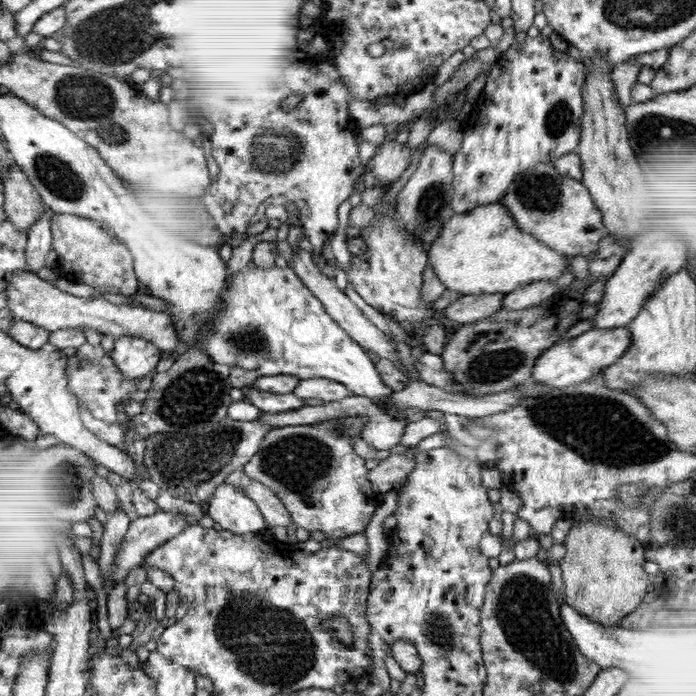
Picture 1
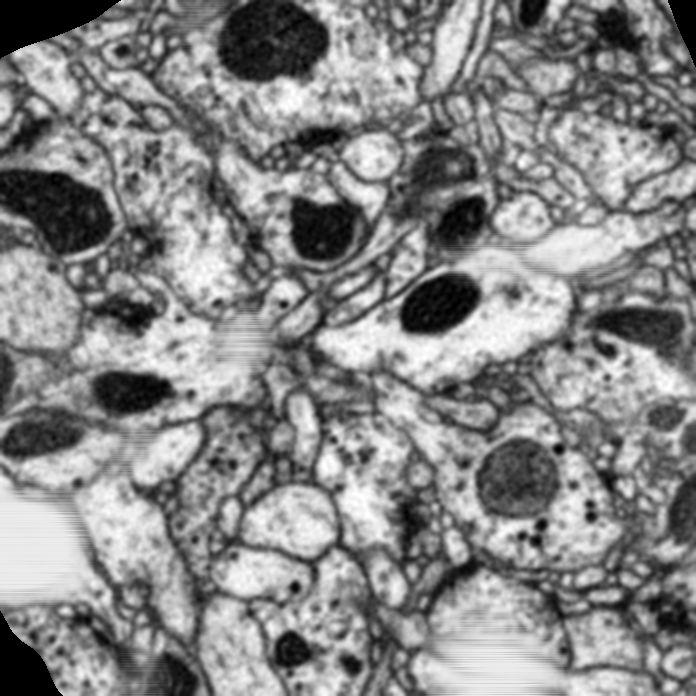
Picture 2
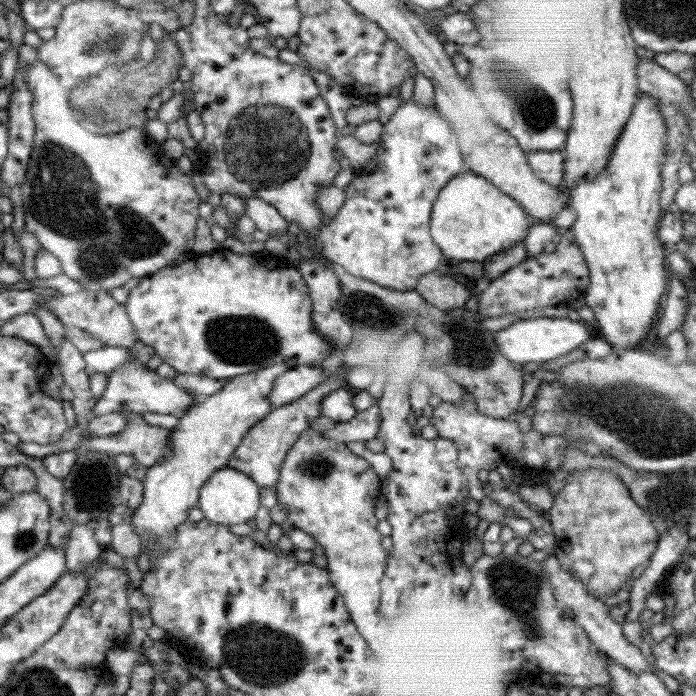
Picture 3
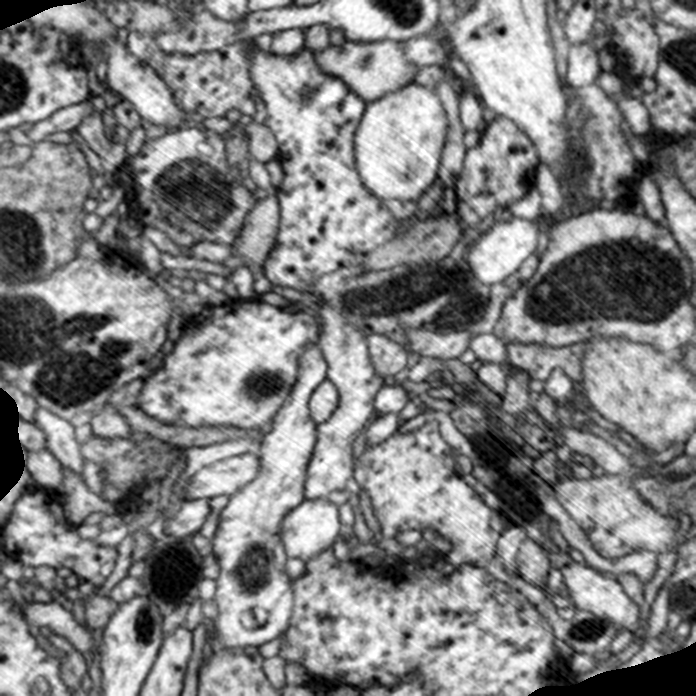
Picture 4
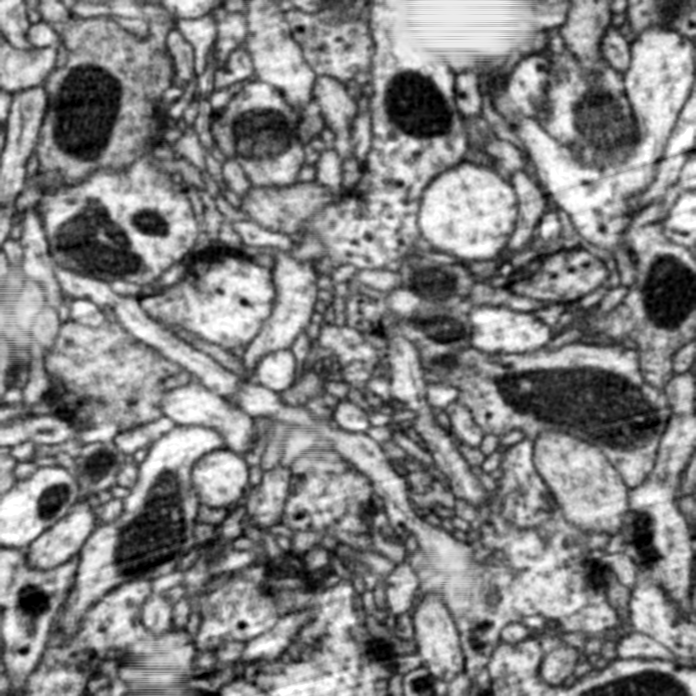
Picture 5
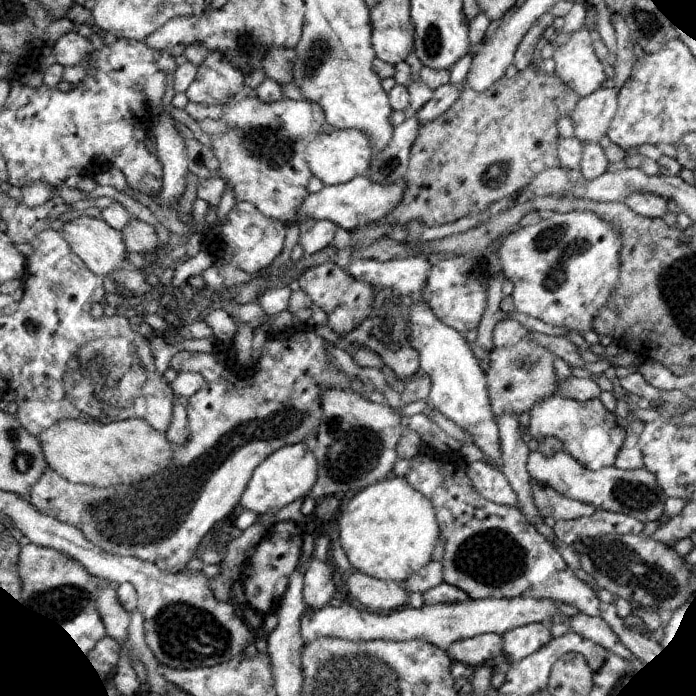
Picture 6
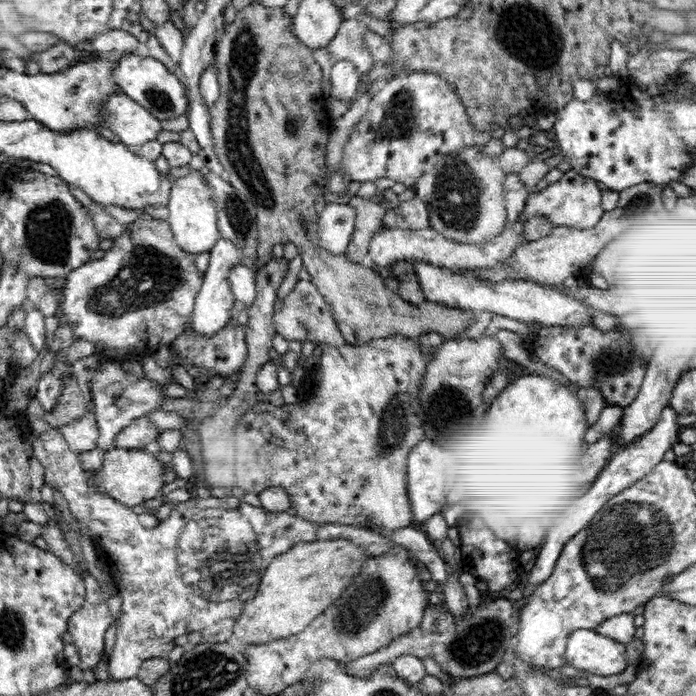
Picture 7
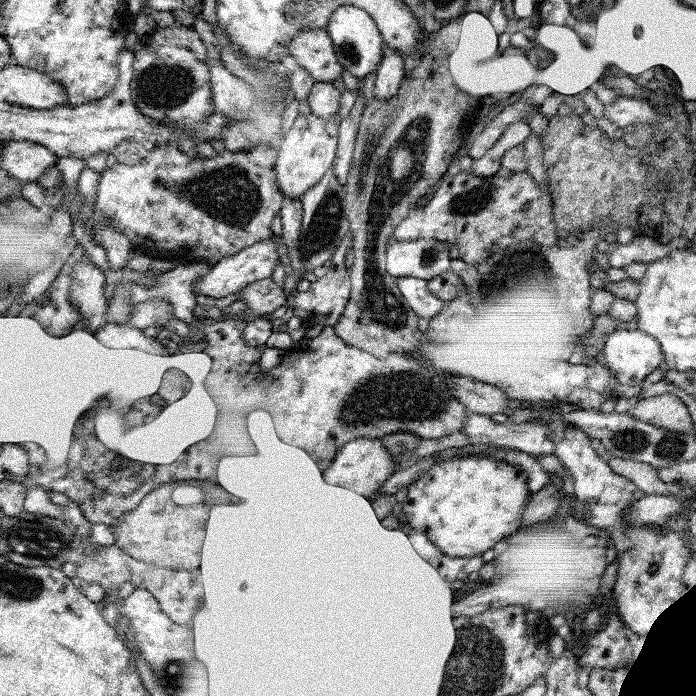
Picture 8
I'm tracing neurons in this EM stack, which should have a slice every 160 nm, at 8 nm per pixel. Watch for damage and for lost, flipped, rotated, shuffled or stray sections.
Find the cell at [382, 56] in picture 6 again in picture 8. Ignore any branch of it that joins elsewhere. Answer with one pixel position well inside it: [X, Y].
[310, 48]

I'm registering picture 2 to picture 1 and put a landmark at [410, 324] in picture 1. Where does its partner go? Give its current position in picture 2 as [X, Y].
[302, 425]

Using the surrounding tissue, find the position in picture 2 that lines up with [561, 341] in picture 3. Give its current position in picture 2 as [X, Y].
[167, 460]

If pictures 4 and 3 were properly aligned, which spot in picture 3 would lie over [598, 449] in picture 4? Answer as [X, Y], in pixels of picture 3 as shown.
[527, 539]

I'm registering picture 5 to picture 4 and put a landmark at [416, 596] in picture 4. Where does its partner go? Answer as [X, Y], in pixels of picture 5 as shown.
[286, 587]

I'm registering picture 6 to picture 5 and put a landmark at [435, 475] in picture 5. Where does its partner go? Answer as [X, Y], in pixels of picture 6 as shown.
[189, 332]

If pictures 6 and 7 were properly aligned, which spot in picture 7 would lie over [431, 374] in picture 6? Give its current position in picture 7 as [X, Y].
[413, 300]

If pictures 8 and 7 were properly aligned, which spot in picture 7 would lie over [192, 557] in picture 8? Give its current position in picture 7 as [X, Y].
[337, 599]

